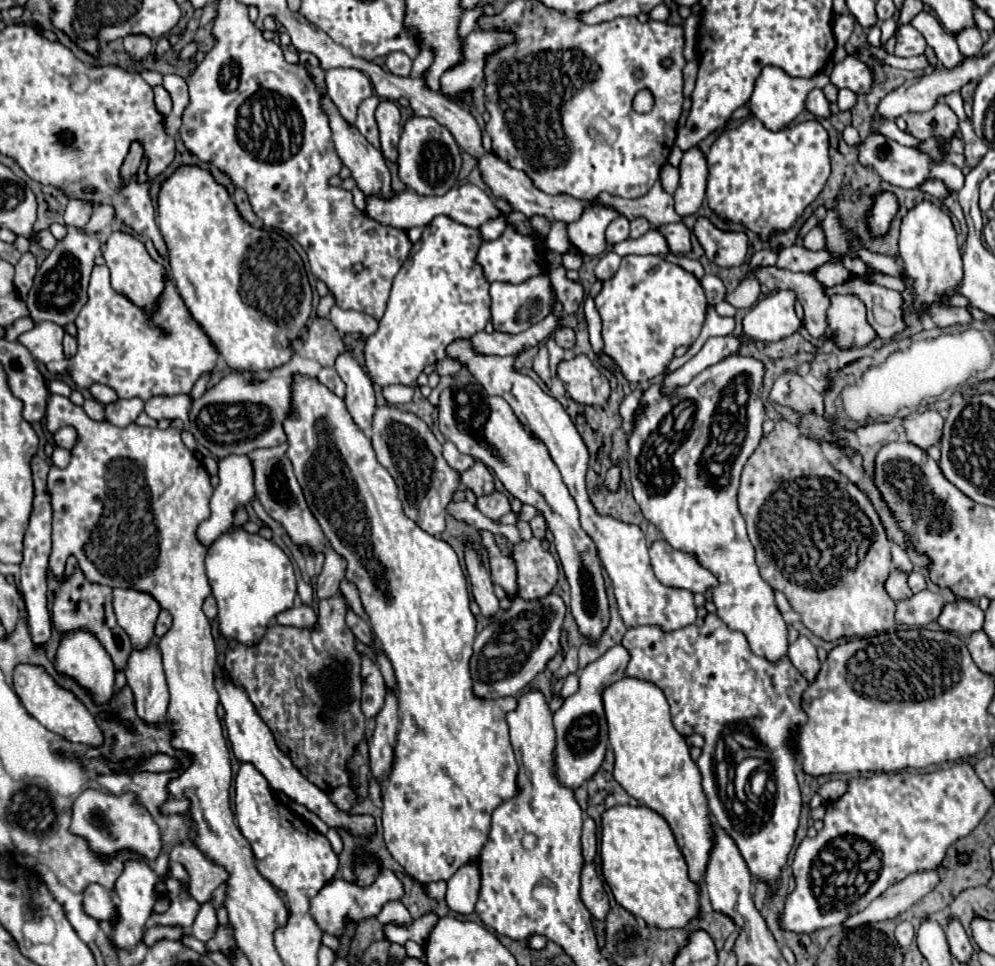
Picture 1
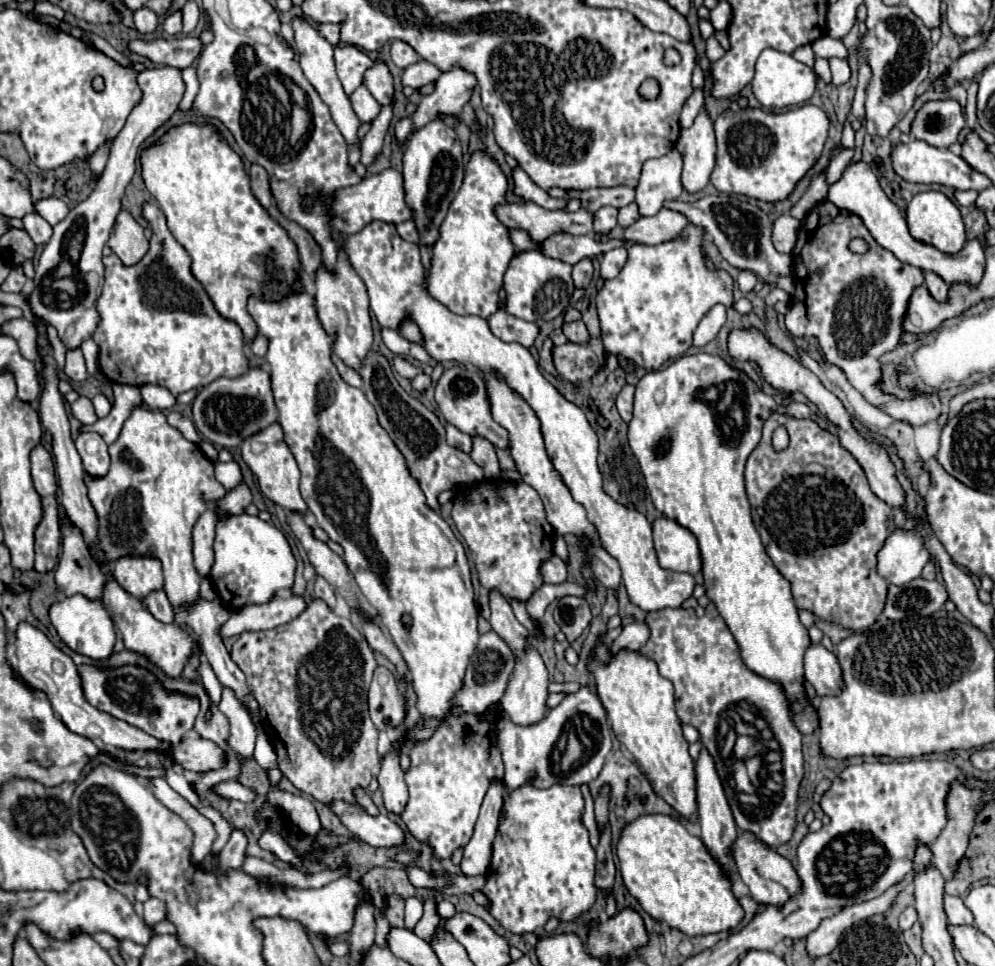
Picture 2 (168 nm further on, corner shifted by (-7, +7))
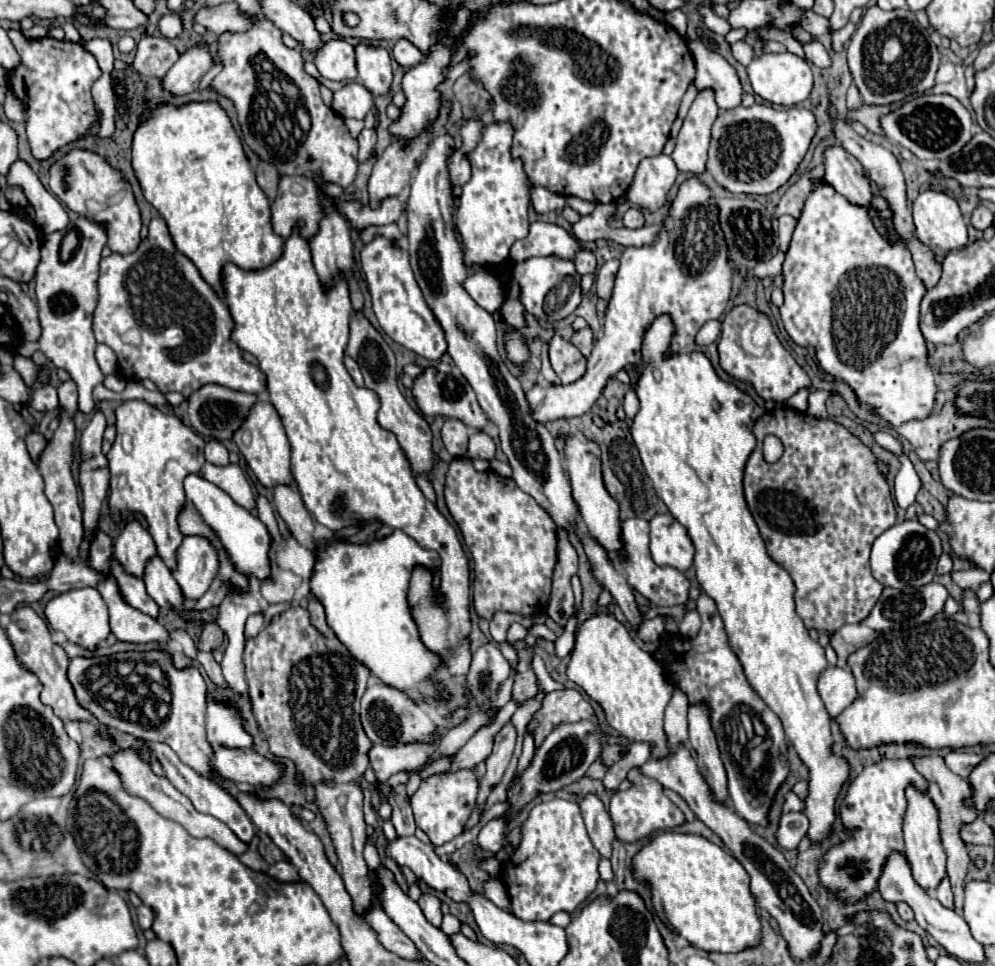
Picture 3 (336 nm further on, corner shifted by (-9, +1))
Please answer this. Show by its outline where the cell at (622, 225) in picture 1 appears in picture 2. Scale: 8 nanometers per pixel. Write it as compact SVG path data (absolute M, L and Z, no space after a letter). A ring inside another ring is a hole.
M630 203L630 205L626 205L626 207L622 207L620 209L620 213L618 213L618 225L620 227L628 227L628 225L632 225L632 223L636 223L640 219L640 215L638 215L638 207L634 205L634 203Z

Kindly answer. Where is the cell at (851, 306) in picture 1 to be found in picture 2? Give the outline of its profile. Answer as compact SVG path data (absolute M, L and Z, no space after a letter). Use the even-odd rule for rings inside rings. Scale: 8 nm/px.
M824 201L814 211L810 211L804 219L804 225L798 233L798 247L794 247L794 283L796 283L796 295L792 301L790 311L786 313L786 327L794 337L806 337L814 335L820 341L820 347L824 351L824 357L828 363L838 365L848 381L866 397L868 403L874 407L890 413L898 421L906 421L912 427L922 427L930 421L936 421L940 417L940 399L938 395L916 395L912 399L896 399L892 395L884 395L880 387L876 385L880 381L880 363L878 355L894 349L898 345L898 339L902 335L900 323L908 305L908 297L914 291L914 287L924 283L924 275L918 267L912 267L908 263L902 263L896 259L890 251L880 247L874 237L868 233L866 225L856 217L854 213L848 213L844 209L834 207L832 203ZM852 239L864 239L868 243L866 253L852 253L848 249L848 243Z

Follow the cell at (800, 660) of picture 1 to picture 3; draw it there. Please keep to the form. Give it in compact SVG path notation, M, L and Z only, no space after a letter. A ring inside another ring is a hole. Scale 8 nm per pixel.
M828 667L820 675L818 693L826 705L830 719L836 719L858 697L852 673L840 667Z

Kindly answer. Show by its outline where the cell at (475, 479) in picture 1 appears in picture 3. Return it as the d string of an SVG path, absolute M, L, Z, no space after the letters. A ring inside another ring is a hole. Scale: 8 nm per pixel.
M474 431L468 443L468 457L470 459L494 459L494 441L484 431Z

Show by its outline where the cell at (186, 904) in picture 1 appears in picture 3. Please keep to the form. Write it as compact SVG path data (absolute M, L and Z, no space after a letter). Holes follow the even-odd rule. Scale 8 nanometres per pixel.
M140 905L140 907L136 909L136 913L138 913L138 925L140 925L140 929L150 929L150 925L152 925L152 921L154 921L152 909L146 907L146 905Z

